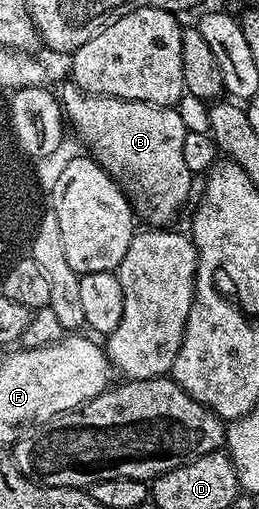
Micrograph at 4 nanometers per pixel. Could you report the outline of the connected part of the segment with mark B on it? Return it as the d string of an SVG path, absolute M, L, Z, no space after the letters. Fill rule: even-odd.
M68 82L67 88L61 91L61 106L66 122L75 126L77 134L83 138L83 143L88 147L95 162L106 167L108 171L121 178L122 186L129 196L133 211L144 224L155 229L163 229L175 219L175 214L183 207L187 194L191 191L193 176L185 165L185 157L181 154L181 148L187 129L182 124L181 117L175 107L158 107L145 101L133 101L132 99L114 99L108 95L88 95L77 84Z

